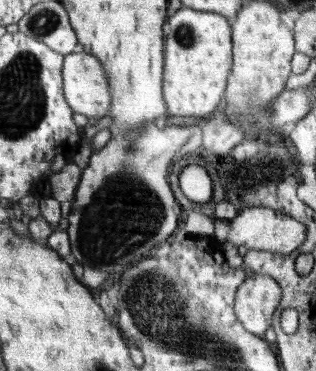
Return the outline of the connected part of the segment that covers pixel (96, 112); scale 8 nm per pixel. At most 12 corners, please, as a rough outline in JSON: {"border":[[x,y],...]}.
{"border":[[85,50],[65,56],[65,97],[92,121],[114,103],[102,62]]}

